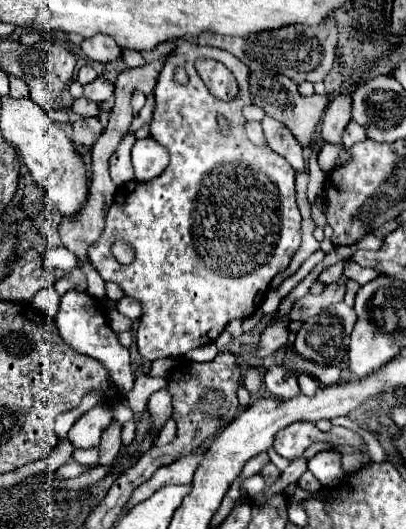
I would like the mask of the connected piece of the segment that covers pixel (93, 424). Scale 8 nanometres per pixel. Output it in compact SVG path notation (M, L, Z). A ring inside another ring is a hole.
M97 404L93 410L83 414L73 424L73 428L69 430L67 438L71 440L73 448L83 448L83 450L97 448L101 432L109 426L111 420L113 420L111 410L107 406L103 406L103 404Z

